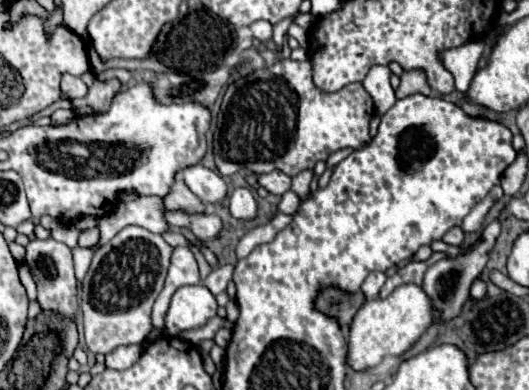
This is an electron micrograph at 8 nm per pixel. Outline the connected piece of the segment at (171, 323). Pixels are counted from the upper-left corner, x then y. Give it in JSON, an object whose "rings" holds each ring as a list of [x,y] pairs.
{"rings":[[[182,286],[172,296],[170,310],[166,314],[166,332],[170,336],[178,336],[184,330],[200,328],[216,316],[216,310],[216,298],[206,286]]]}

